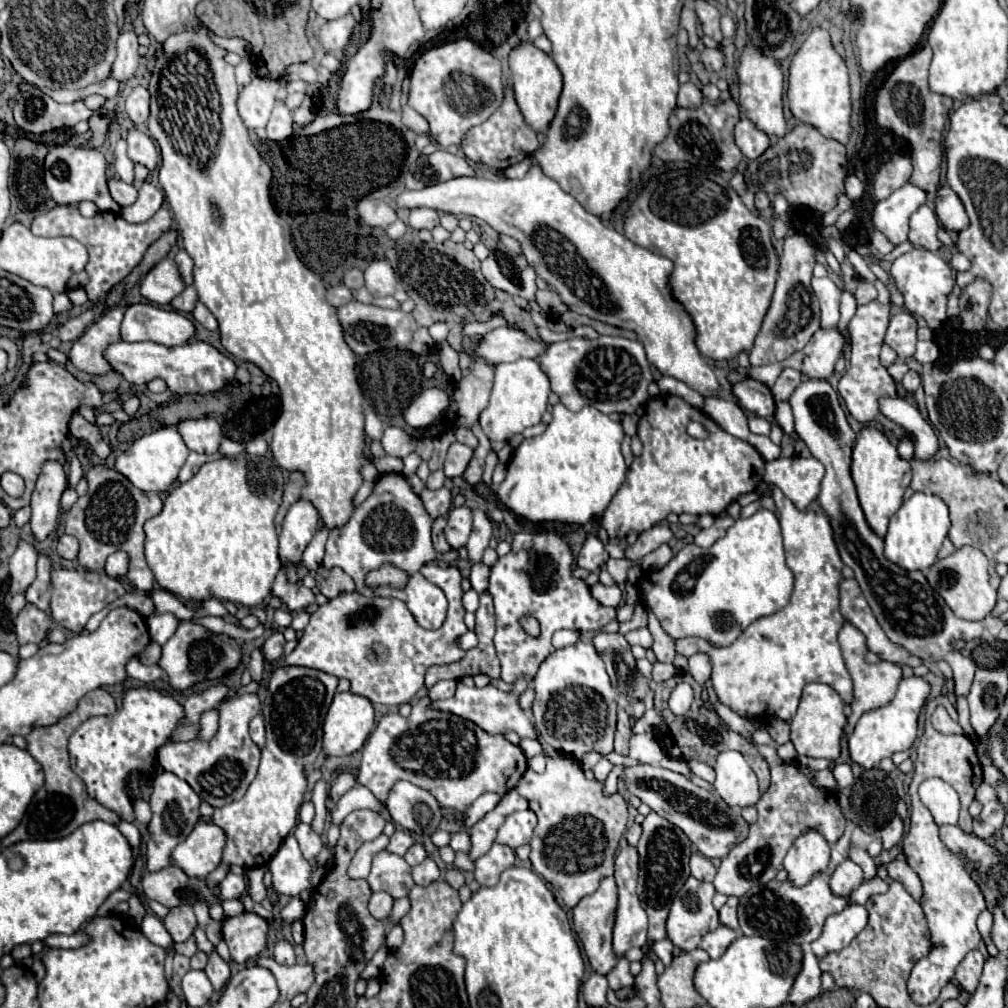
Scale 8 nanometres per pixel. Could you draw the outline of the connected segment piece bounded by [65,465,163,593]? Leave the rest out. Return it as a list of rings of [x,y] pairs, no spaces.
[[[95,465],[87,473],[89,491],[87,495],[79,497],[75,505],[65,513],[65,533],[73,535],[79,541],[79,555],[77,563],[89,571],[103,571],[105,559],[115,551],[129,553],[131,565],[129,565],[129,581],[143,593],[149,593],[153,589],[153,573],[145,561],[143,553],[143,523],[151,517],[155,517],[163,501],[157,493],[145,493],[131,485],[127,477],[117,473],[111,467]]]

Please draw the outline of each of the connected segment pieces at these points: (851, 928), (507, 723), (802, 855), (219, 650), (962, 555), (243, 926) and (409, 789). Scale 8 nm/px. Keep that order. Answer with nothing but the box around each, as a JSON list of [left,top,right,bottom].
[[811,903,867,959],[433,677,535,739],[783,829,829,887],[159,621,241,691],[927,547,1001,621],[223,913,269,963],[385,781,441,835]]

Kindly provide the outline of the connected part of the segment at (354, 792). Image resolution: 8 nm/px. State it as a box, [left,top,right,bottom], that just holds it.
[331,785,383,825]

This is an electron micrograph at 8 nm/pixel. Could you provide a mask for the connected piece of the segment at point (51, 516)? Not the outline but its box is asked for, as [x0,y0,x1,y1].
[31,461,67,539]

